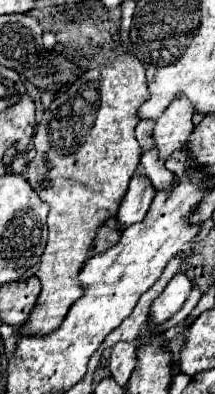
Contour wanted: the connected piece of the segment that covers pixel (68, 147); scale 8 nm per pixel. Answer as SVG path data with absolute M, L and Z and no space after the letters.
M121 54L119 58L107 62L101 70L85 70L85 72L77 78L77 82L75 82L71 88L67 88L65 92L57 94L55 100L51 102L51 106L43 112L43 120L37 124L37 132L35 132L35 138L33 138L33 144L35 144L37 154L35 154L35 158L33 158L33 160L29 162L29 166L27 166L27 180L29 180L29 184L33 186L33 190L41 196L41 200L47 202L47 204L51 206L51 212L49 212L49 218L47 218L47 224L49 224L49 238L47 238L45 252L43 252L43 256L41 256L41 266L39 266L39 270L37 270L37 278L41 280L41 294L39 294L39 300L37 300L37 304L35 304L31 316L27 318L27 324L23 324L23 328L19 328L17 336L43 336L43 334L51 334L51 332L53 332L55 328L59 328L59 324L65 320L65 316L67 316L71 304L73 304L79 296L83 296L83 284L79 284L79 278L77 278L77 276L79 276L79 272L81 272L85 260L89 260L89 250L93 248L95 232L97 232L97 228L101 228L101 226L105 224L107 218L113 218L115 212L119 210L119 204L121 204L121 200L123 200L123 196L125 196L125 192L127 192L129 180L131 180L131 176L135 174L137 164L139 164L139 158L141 158L141 146L139 146L139 142L137 142L137 138L135 138L135 126L139 124L139 116L137 116L139 104L143 104L143 100L147 100L147 96L149 96L149 88L147 88L147 82L145 82L145 68L143 68L143 64L141 64L139 60L135 60L135 58L131 58L129 54Z

